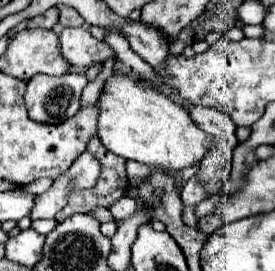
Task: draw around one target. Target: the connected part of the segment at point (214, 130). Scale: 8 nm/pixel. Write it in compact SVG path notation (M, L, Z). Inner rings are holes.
M198 105L198 107L194 107L194 109L190 111L190 117L194 119L194 123L196 123L202 131L206 131L206 133L210 133L210 135L214 137L214 145L212 145L212 149L206 153L206 157L202 159L200 171L198 171L194 177L190 177L190 179L182 185L182 189L180 189L180 199L182 199L182 203L184 203L182 219L184 219L186 225L194 227L194 225L196 225L194 205L200 203L200 201L204 201L204 199L208 199L210 195L218 193L218 191L222 189L222 185L228 181L228 177L230 177L230 161L232 161L232 153L234 153L234 149L236 149L236 145L238 145L238 139L236 139L236 125L234 125L234 121L230 121L230 117L226 117L226 113L218 113L218 111L214 111L214 109L208 109L208 107L200 107L200 105Z

